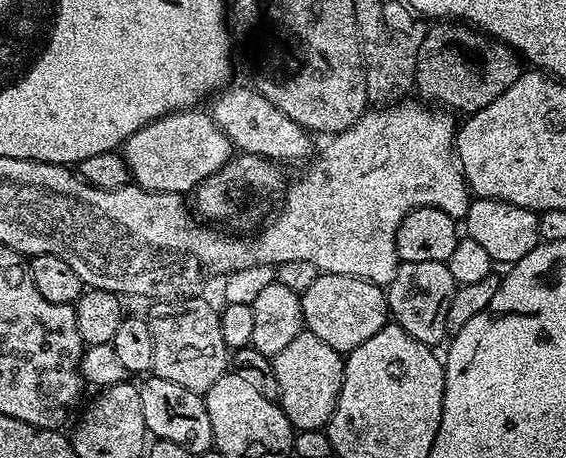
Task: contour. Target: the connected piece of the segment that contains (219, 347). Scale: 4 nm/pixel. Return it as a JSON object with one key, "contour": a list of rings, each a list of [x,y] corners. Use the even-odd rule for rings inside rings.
{"contour":[[[174,298],[152,301],[151,311],[146,311],[145,314],[149,332],[153,332],[151,370],[154,377],[173,380],[173,384],[181,384],[181,388],[189,388],[193,392],[206,395],[207,390],[213,388],[213,384],[217,384],[219,377],[228,373],[229,370],[229,351],[221,336],[219,310],[211,307],[203,298]]]}

